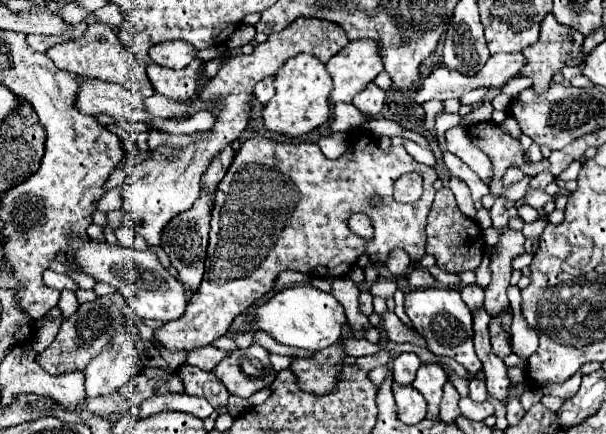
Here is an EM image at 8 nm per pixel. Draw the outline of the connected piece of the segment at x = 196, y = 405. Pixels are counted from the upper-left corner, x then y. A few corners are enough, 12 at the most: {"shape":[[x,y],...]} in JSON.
{"shape":[[156,394],[140,404],[140,418],[162,410],[208,418],[208,400],[182,394]]}

